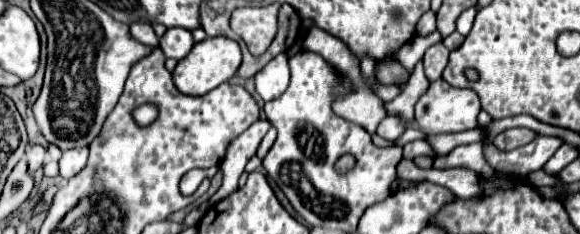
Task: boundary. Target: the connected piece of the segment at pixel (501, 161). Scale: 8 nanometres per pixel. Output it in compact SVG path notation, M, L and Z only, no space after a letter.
M539 135L539 139L535 139L533 143L517 147L513 151L499 151L493 143L483 143L483 157L497 171L529 175L541 169L561 145L561 139L545 135Z

